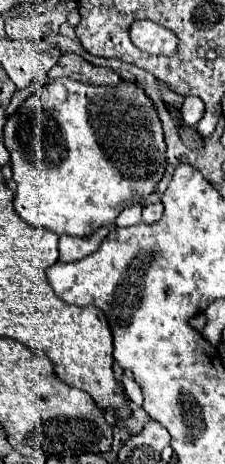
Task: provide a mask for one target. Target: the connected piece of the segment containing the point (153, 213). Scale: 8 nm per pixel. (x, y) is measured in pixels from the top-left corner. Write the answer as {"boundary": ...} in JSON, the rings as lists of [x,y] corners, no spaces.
{"boundary":[[[161,201],[145,205],[145,209],[143,209],[143,221],[145,223],[155,223],[161,219],[161,215],[163,215],[163,203]]]}

